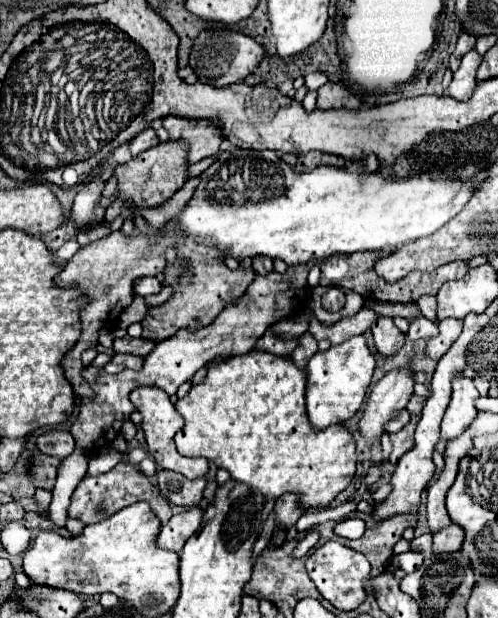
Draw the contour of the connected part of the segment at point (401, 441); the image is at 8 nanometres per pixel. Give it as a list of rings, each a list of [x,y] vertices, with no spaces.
[[[411,415],[411,421],[397,433],[391,433],[389,439],[393,443],[393,449],[391,449],[391,455],[389,455],[389,463],[395,465],[399,461],[399,457],[409,451],[409,447],[413,447],[413,431],[415,431],[415,425],[419,421],[419,415]]]

